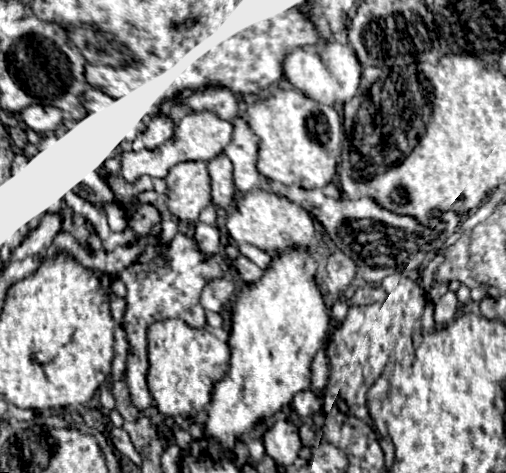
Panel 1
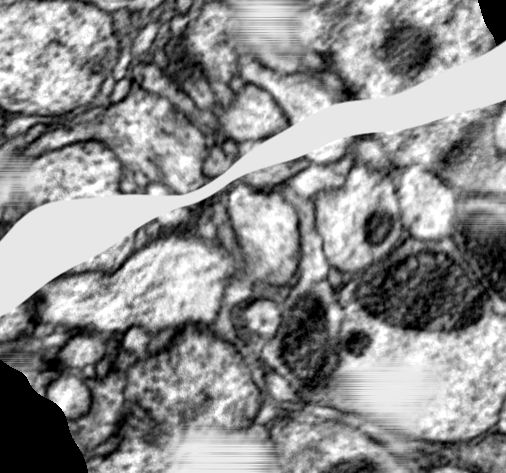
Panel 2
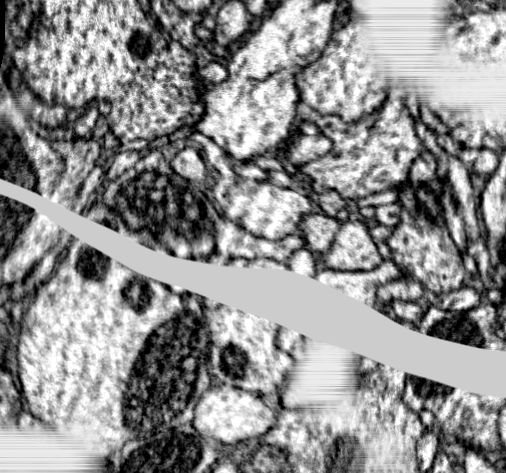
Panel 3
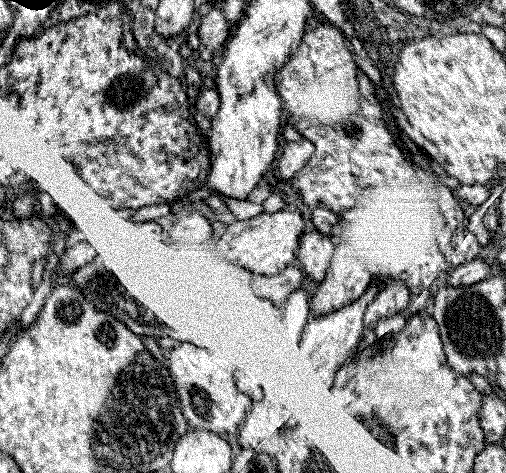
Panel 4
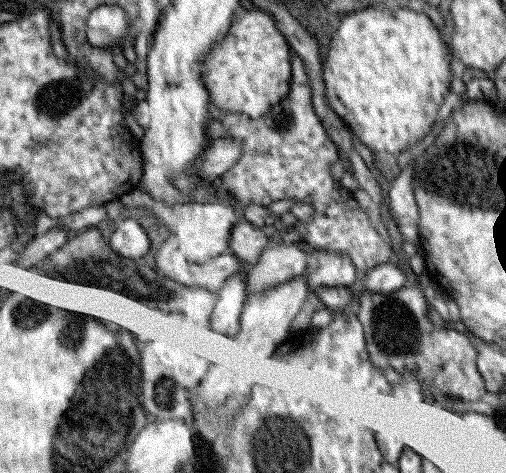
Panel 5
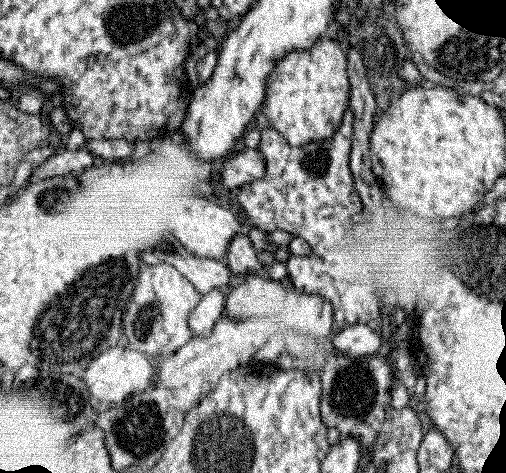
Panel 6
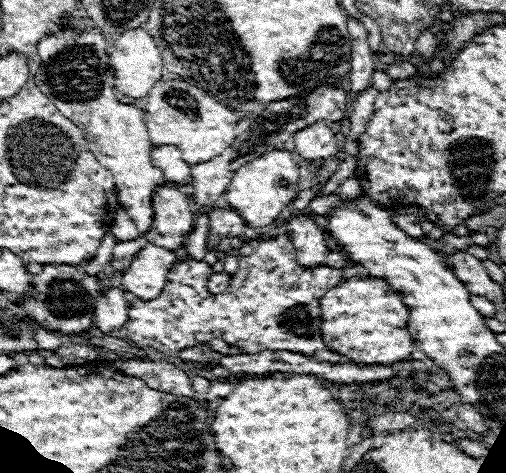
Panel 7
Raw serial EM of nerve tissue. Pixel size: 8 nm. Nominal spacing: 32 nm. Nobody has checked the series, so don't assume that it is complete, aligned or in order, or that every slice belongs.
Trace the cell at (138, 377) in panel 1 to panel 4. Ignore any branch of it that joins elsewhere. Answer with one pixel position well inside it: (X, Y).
(359, 165)

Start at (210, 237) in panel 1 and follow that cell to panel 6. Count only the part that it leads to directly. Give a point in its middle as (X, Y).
(259, 239)

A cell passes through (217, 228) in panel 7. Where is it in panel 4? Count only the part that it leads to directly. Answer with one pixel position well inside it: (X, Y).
(315, 250)

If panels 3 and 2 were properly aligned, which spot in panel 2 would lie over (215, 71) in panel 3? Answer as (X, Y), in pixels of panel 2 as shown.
(134, 338)

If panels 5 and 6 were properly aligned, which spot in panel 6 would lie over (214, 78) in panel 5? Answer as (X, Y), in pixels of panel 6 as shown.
(278, 88)

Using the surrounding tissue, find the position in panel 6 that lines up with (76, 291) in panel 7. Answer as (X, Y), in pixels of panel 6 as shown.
(344, 384)

